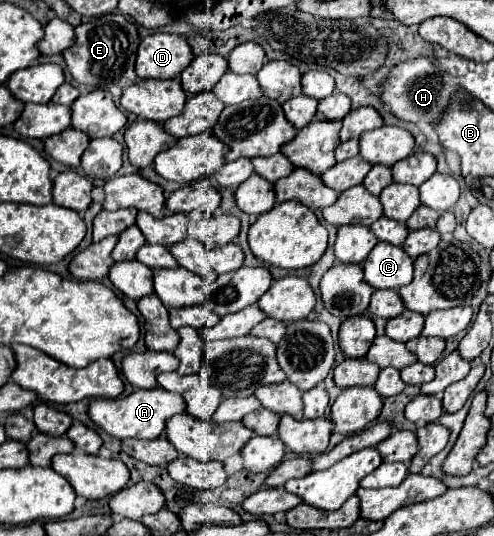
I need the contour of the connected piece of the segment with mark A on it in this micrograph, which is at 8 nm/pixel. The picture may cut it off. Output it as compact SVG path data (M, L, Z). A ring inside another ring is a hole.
M161 387L147 389L147 391L133 391L129 397L117 397L117 399L91 399L89 405L89 417L91 421L101 427L105 433L117 437L117 439L157 439L165 431L165 421L177 413L185 411L185 401L181 395L165 391Z

